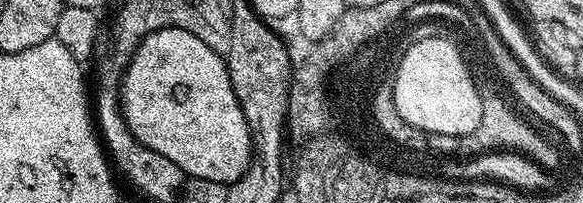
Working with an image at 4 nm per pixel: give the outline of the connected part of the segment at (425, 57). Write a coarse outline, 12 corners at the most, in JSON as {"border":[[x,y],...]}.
{"border":[[424,39],[401,54],[396,110],[430,134],[463,137],[483,94],[463,50]]}

